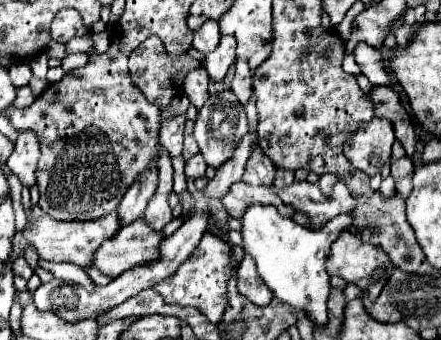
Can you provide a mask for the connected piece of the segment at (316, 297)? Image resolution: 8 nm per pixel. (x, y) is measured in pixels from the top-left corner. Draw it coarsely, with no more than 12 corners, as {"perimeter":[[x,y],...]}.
{"perimeter":[[271,204],[241,218],[243,250],[281,302],[327,322],[331,244]]}

